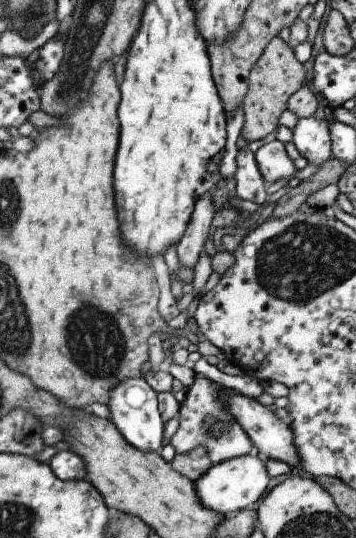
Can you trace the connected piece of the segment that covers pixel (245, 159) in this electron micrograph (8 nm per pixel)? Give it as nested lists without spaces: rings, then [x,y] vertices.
[[[247,148],[237,153],[237,173],[234,181],[237,198],[263,207],[267,199],[264,178],[259,172],[254,154]]]

